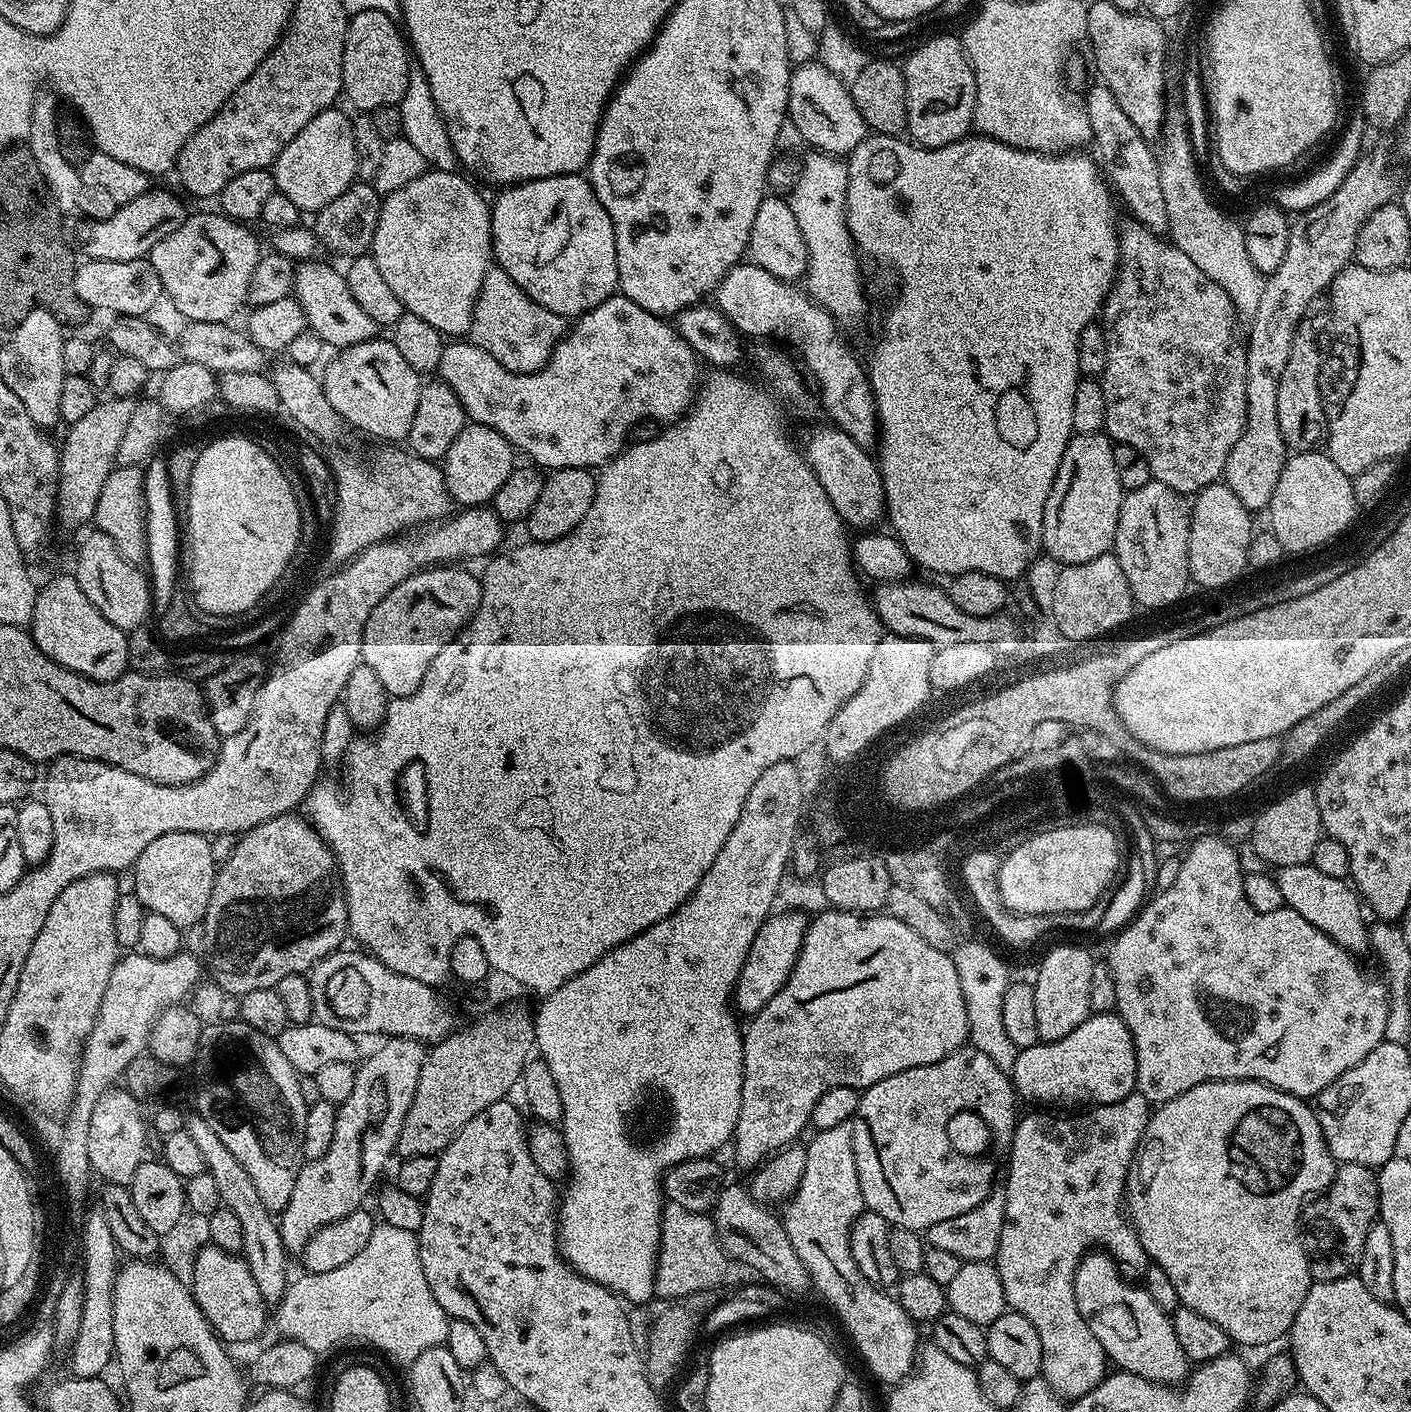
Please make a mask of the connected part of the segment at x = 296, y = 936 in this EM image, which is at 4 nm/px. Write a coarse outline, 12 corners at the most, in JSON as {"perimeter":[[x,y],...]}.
{"perimeter":[[303,815],[219,865],[202,928],[221,993],[304,974],[349,935]]}

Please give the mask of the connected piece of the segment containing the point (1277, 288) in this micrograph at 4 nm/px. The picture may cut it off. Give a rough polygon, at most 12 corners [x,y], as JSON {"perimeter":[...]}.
{"perimeter":[[1380,152],[1290,224],[1246,336],[1223,483],[1256,514],[1290,452],[1278,382],[1298,322],[1393,199]]}

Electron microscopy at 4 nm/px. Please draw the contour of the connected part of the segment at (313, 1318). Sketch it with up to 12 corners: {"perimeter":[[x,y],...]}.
{"perimeter":[[380,1222],[350,1262],[293,1279],[274,1312],[323,1354],[396,1360],[447,1341],[417,1233]]}

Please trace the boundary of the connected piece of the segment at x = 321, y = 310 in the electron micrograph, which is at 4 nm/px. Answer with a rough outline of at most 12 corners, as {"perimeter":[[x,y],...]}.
{"perimeter":[[297,263],[294,298],[332,350],[375,340],[341,269]]}

